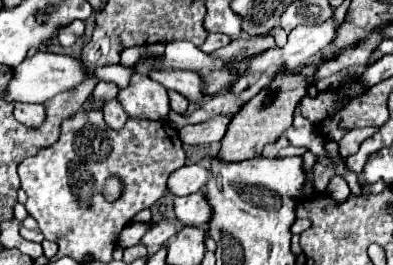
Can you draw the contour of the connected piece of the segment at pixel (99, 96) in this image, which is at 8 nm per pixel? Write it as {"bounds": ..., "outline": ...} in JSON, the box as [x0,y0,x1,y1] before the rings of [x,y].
{"bounds":[93,84,119,102],"outline":[[[97,84],[93,90],[93,100],[97,102],[107,102],[113,100],[119,94],[119,88],[115,88],[115,84]]]}

